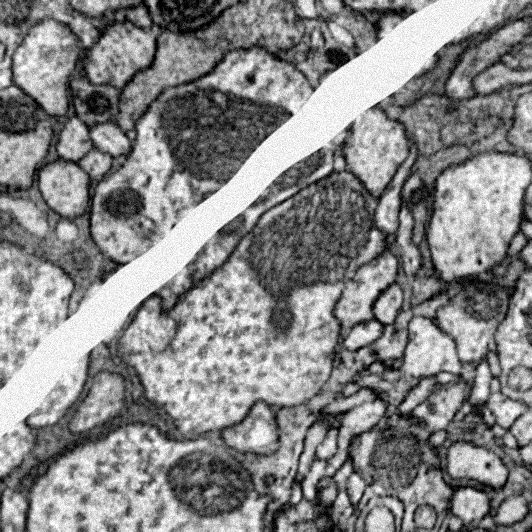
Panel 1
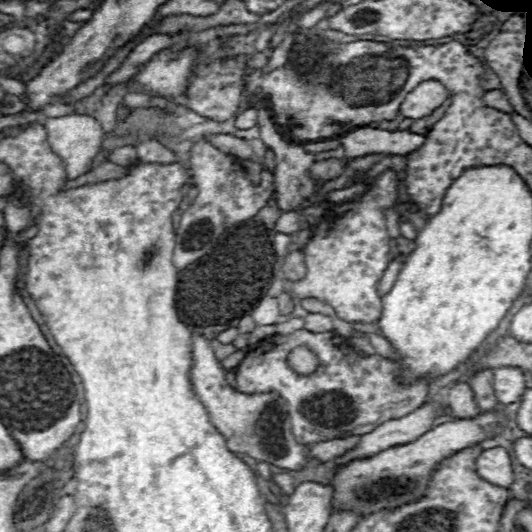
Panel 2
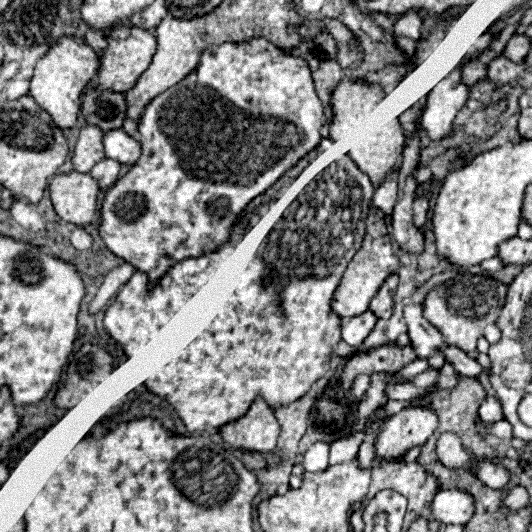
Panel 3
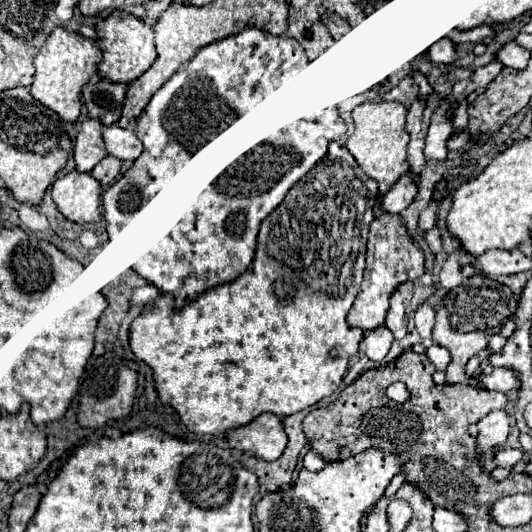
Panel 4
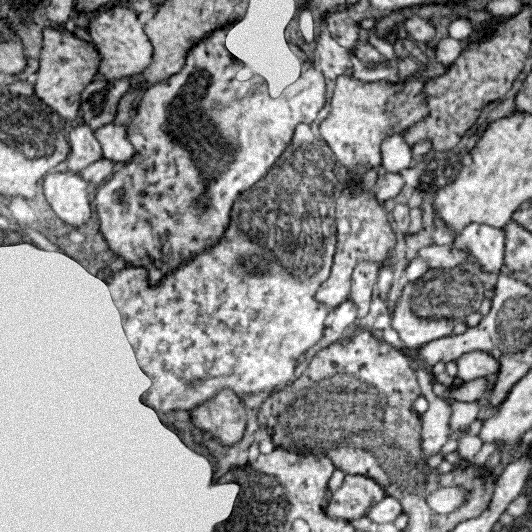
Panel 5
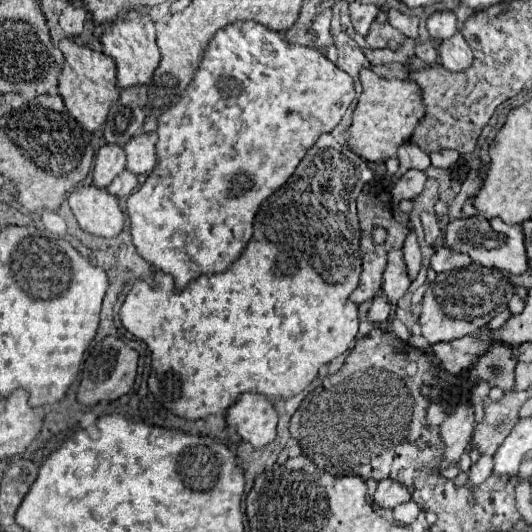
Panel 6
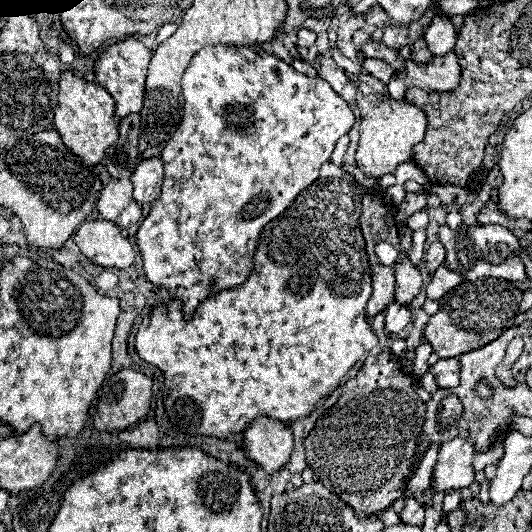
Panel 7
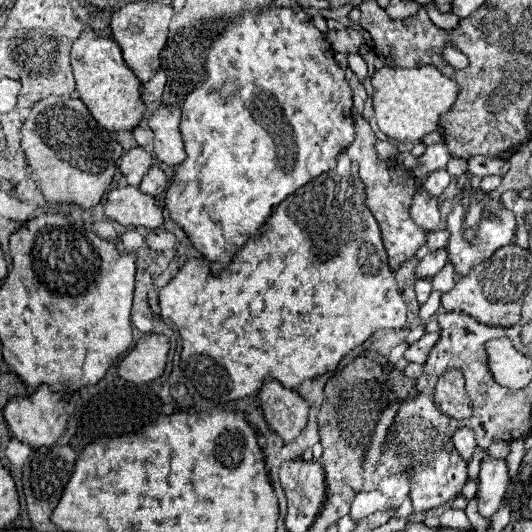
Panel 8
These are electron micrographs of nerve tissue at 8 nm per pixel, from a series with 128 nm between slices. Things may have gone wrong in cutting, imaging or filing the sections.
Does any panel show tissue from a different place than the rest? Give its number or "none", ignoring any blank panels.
2

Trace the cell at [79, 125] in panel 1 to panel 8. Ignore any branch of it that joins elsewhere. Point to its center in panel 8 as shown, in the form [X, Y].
[137, 162]

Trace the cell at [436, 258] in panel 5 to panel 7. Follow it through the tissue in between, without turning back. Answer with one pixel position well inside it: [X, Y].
[443, 280]

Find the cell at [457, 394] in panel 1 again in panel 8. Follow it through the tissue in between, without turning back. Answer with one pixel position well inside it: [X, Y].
[305, 484]

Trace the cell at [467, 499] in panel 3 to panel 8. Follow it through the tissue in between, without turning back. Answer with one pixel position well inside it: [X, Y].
[365, 504]

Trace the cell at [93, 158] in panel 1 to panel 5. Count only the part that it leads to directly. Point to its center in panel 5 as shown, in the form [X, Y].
[98, 172]

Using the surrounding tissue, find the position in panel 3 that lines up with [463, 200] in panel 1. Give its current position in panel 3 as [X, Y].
[463, 199]

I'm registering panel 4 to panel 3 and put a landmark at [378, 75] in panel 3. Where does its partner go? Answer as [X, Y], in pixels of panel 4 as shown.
[400, 100]

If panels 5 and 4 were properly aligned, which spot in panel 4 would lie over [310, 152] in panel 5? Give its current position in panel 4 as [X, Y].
[338, 164]

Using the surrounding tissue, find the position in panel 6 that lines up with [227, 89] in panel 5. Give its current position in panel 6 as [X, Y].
[244, 95]

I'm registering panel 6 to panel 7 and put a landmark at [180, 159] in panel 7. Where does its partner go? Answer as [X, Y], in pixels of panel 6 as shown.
[181, 131]

